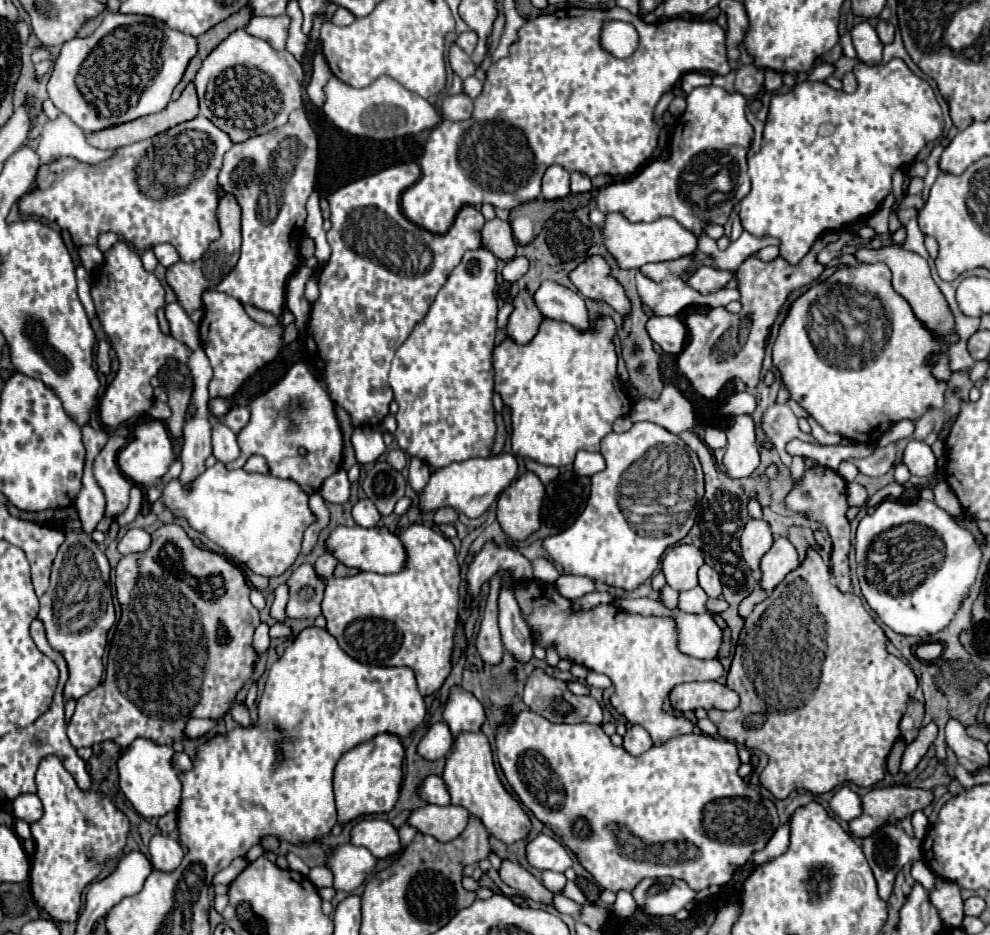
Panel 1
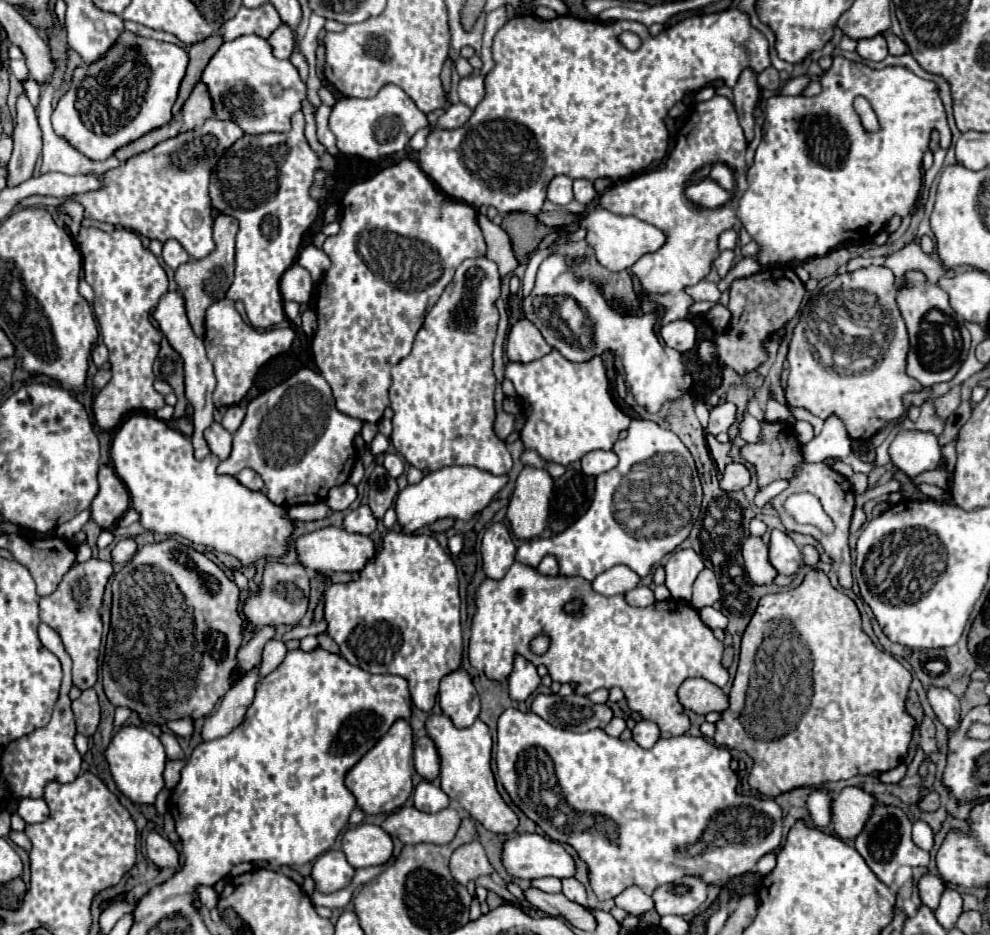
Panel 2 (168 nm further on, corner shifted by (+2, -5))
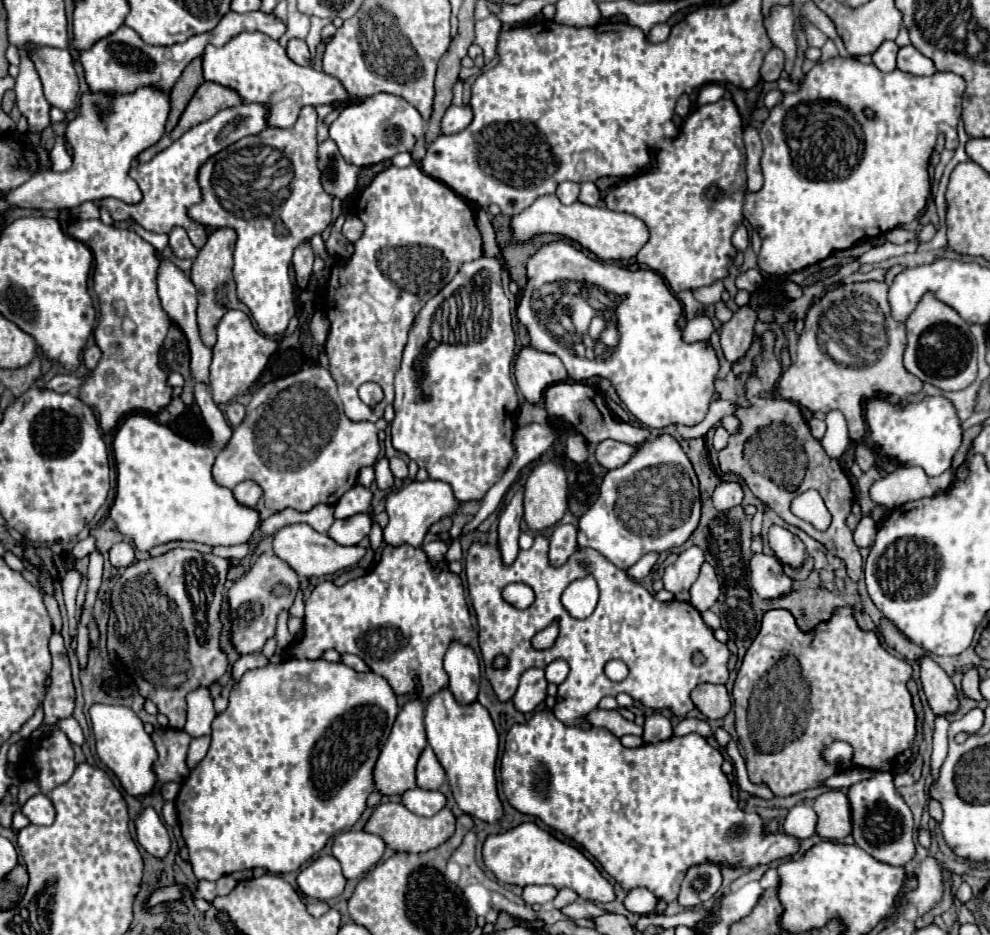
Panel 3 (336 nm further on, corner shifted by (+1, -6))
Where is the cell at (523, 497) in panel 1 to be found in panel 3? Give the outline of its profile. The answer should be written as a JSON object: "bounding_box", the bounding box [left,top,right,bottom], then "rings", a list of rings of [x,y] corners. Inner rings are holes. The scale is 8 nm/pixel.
{"bounding_box":[524,462,568,532],"rings":[[[554,462],[532,468],[524,484],[524,522],[528,530],[542,532],[554,526],[568,508],[566,472]]]}

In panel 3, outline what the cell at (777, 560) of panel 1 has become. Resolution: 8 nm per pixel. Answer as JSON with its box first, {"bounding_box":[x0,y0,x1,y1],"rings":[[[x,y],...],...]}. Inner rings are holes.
{"bounding_box":[768,526,806,570],"rings":[[[772,526],[768,532],[768,540],[770,540],[770,548],[774,550],[774,556],[782,564],[794,570],[802,566],[806,552],[804,552],[804,544],[800,542],[800,538],[796,538],[792,532],[788,532],[782,526]]]}

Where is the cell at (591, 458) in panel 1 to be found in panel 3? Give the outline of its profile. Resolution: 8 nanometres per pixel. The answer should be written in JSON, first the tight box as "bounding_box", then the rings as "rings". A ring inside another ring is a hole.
{"bounding_box":[594,440,636,470],"rings":[[[604,440],[596,446],[594,450],[594,458],[596,462],[606,468],[606,470],[614,470],[618,466],[622,466],[624,462],[628,462],[628,458],[634,454],[636,446],[628,446],[616,440]]]}

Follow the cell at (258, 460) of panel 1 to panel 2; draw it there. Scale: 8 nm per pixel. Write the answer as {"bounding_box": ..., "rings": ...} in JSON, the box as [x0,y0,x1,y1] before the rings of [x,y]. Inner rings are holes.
{"bounding_box":[235,469,263,491],"rings":[[[243,469],[241,473],[235,475],[235,479],[237,479],[241,485],[245,485],[247,489],[251,489],[251,491],[261,491],[261,489],[263,489],[263,479],[261,479],[253,469]]]}

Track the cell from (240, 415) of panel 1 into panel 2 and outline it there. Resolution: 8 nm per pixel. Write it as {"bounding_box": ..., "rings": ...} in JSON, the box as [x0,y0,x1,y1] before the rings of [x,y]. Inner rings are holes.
{"bounding_box":[221,405,245,433],"rings":[[[231,405],[231,407],[227,407],[221,425],[223,425],[229,433],[235,433],[235,431],[239,429],[239,425],[243,423],[243,417],[245,417],[243,405]]]}

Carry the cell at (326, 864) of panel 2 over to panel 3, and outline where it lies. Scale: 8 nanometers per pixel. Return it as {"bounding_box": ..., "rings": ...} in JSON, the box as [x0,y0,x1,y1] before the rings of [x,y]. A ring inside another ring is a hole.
{"bounding_box":[298,856,346,900],"rings":[[[320,856],[298,874],[298,888],[312,900],[336,898],[342,894],[344,886],[346,878],[334,856]]]}

